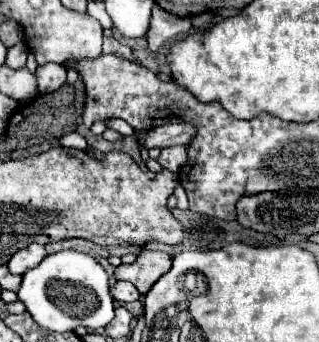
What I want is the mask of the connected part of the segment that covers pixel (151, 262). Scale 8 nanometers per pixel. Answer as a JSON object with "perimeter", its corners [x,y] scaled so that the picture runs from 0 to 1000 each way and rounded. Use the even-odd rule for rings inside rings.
{"perimeter":[[[442,731],[417,772],[379,772],[361,784],[367,819],[398,819],[423,830],[442,860],[461,860],[467,842],[536,784],[536,749],[486,731]]]}

